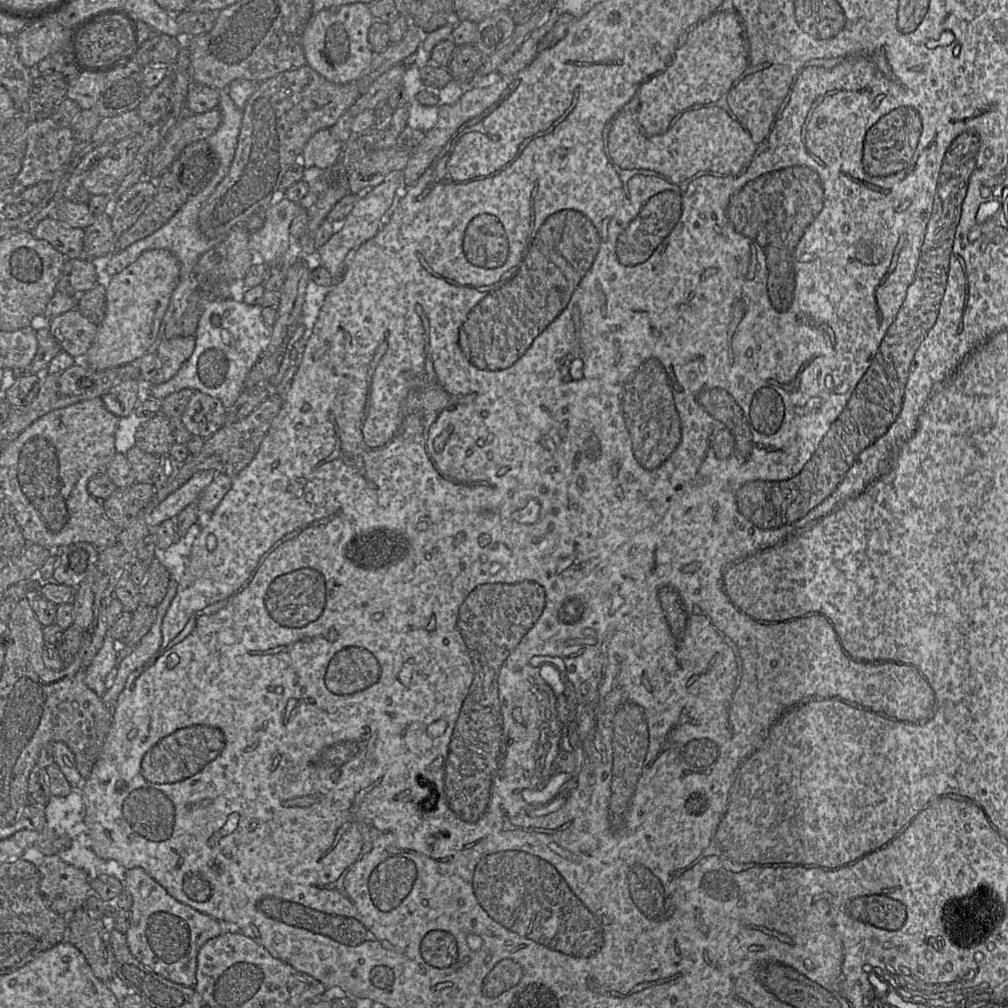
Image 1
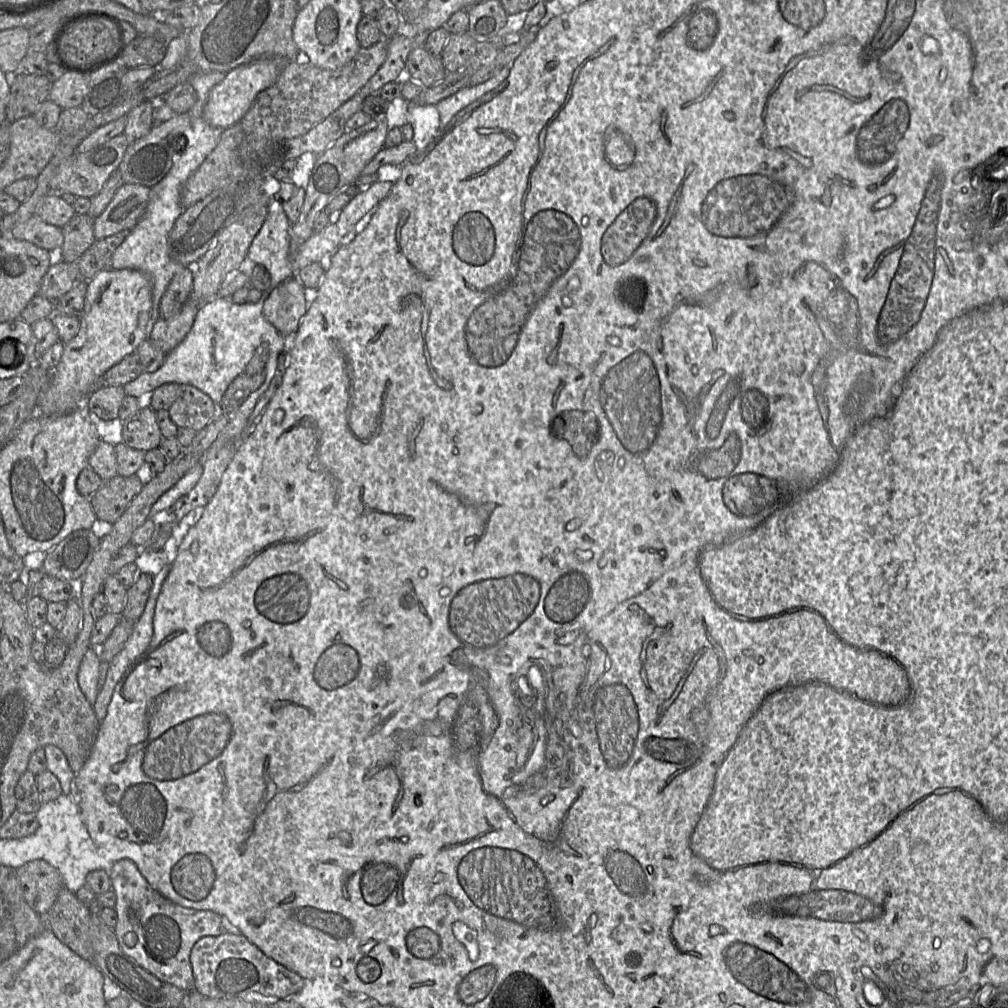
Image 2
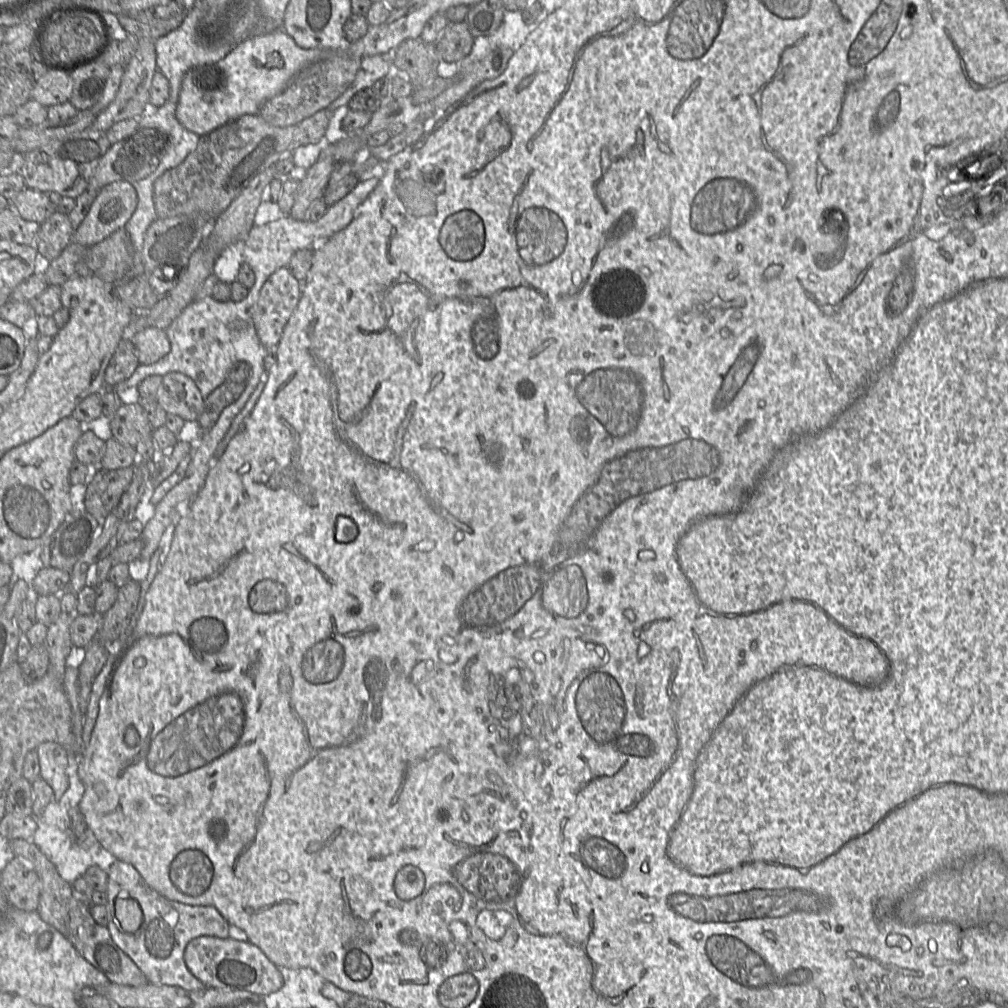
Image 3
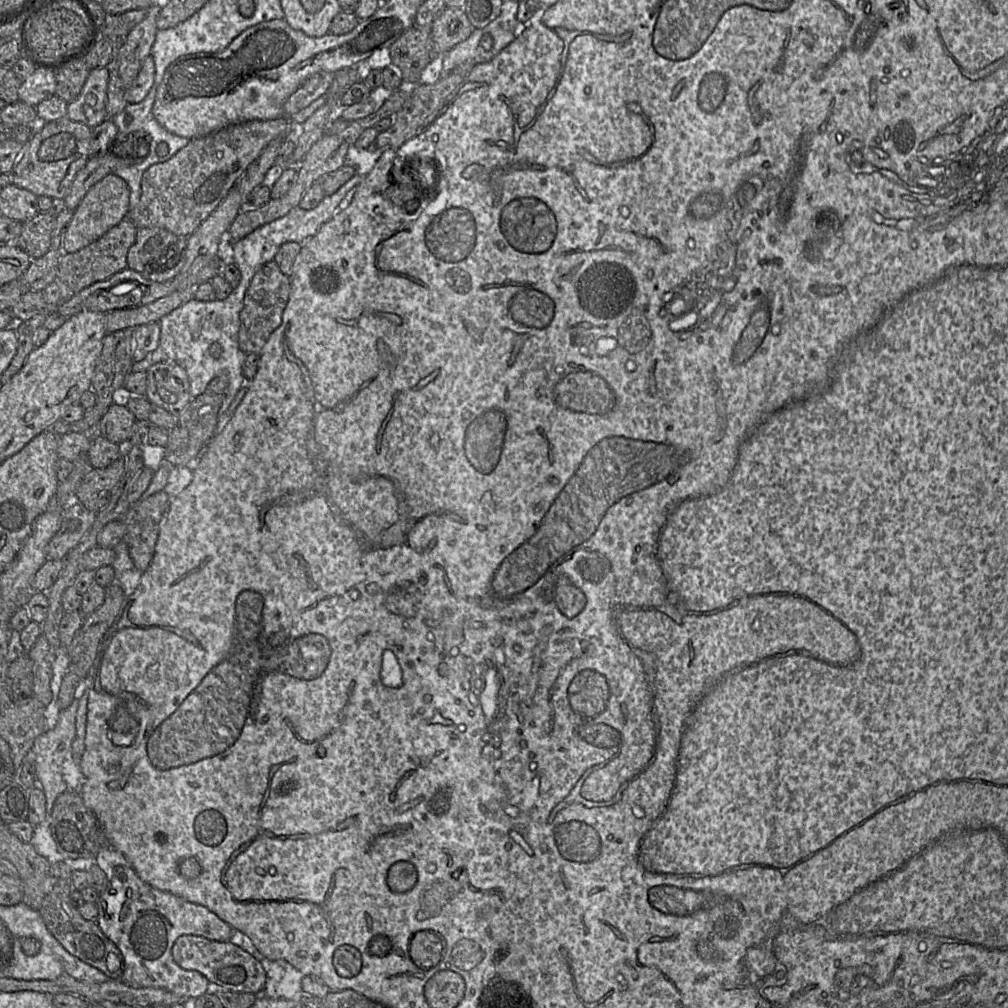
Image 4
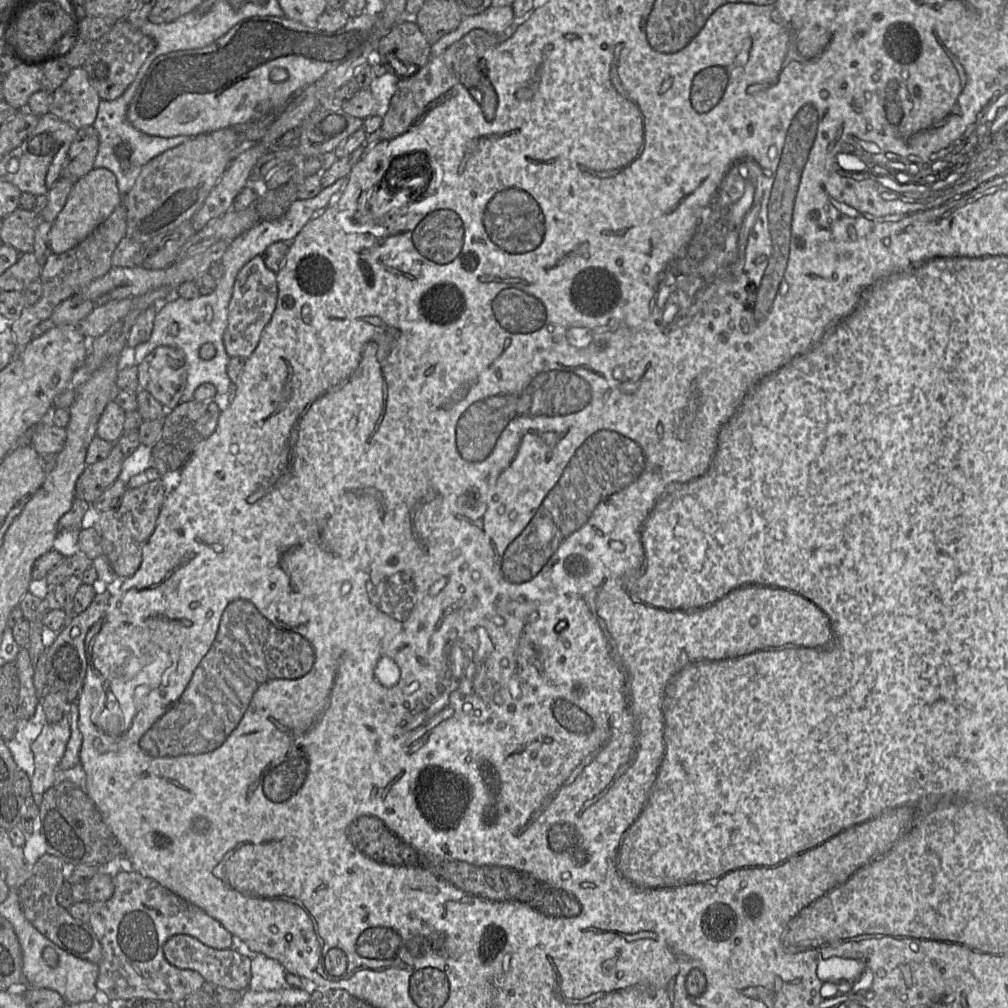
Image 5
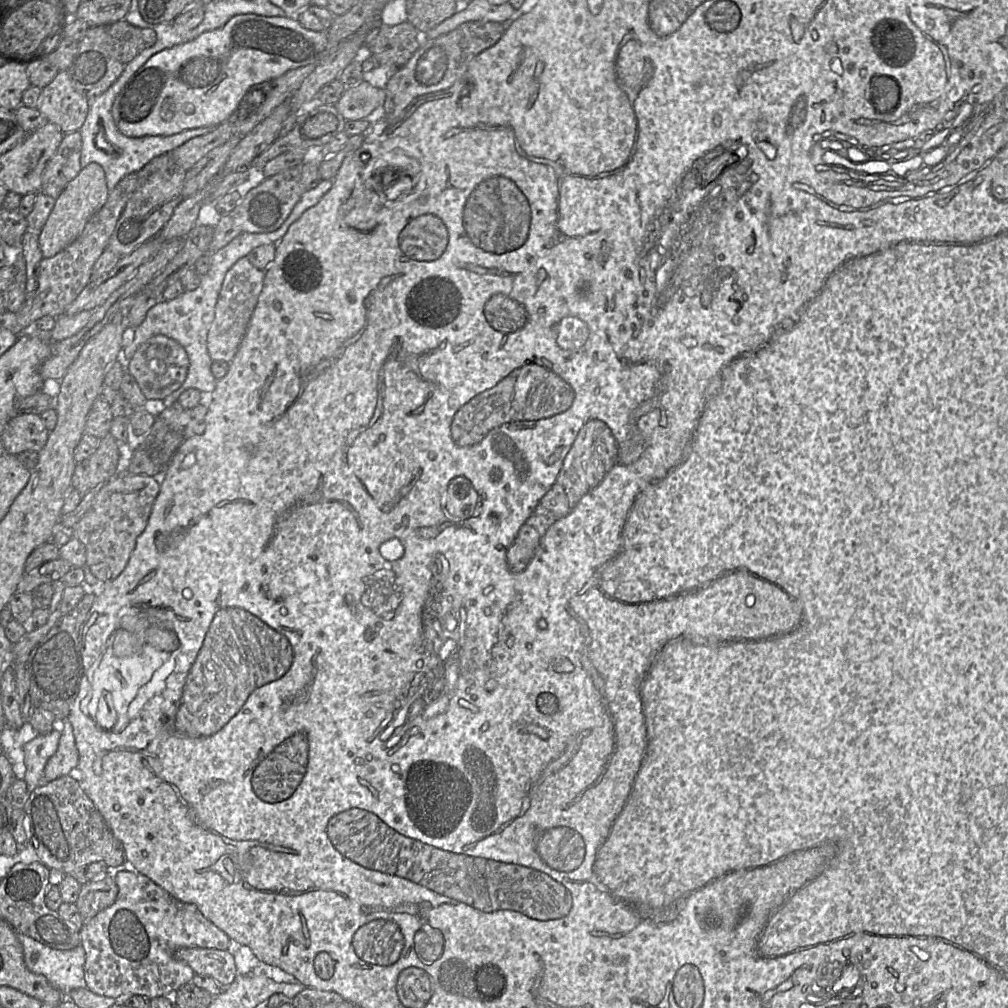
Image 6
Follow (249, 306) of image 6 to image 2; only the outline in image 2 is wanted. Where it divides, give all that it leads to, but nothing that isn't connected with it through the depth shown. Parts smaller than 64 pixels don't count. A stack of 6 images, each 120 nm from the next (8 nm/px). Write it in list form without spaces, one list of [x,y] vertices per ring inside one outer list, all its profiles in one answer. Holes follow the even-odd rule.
[[[292,276],[273,288],[263,304],[265,319],[286,337],[297,331],[307,312],[304,286]]]

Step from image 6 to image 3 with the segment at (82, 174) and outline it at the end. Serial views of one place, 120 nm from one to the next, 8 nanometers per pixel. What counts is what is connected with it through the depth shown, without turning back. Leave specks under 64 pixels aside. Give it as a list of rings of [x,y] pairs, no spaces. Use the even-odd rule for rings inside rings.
[[[115,181],[102,187],[90,210],[74,232],[72,242],[91,247],[125,227],[138,204],[135,187]]]

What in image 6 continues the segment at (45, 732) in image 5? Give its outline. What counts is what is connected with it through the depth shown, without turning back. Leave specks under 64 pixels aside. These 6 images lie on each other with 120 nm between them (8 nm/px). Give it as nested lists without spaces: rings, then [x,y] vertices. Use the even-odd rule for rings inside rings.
[[[53,730],[47,734],[38,735],[24,745],[24,763],[26,765],[24,780],[28,793],[42,784],[44,768],[47,761],[56,753],[60,737],[61,732]]]

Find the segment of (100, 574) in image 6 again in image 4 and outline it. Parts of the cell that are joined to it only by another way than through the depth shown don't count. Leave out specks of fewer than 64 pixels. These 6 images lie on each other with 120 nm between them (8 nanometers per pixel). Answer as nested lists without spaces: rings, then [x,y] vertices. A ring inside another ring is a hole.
[[[161,490],[131,504],[129,510],[120,518],[126,527],[122,541],[128,547],[135,568],[141,572],[144,572],[152,561],[160,522],[169,503],[170,497]]]

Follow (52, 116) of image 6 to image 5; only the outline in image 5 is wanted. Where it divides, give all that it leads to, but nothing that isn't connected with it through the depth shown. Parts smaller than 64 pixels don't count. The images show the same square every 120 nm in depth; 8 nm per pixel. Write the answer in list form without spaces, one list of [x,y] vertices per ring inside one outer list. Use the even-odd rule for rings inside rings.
[[[82,67],[72,68],[68,78],[52,96],[50,114],[78,130],[95,122],[101,98]]]

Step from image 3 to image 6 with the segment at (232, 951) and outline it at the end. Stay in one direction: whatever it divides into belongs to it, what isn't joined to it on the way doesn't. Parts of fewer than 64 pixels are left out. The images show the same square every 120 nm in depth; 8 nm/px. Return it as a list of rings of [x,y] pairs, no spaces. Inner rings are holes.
[[[181,948],[174,958],[185,962],[195,974],[206,975],[223,986],[230,985],[238,975],[234,956],[227,950],[215,948]]]

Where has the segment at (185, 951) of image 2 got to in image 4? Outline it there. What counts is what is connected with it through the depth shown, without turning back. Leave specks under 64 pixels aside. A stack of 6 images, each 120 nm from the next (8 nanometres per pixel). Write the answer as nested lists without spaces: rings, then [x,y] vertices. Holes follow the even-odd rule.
[[[117,866],[114,867],[112,870],[112,873],[110,874],[110,882],[108,884],[108,887],[106,890],[100,894],[99,898],[95,901],[95,903],[98,906],[98,921],[97,924],[101,931],[105,934],[105,936],[110,939],[121,951],[123,958],[124,958],[124,970],[122,975],[120,976],[119,980],[133,988],[147,988],[147,987],[154,987],[154,988],[162,988],[167,991],[170,991],[177,996],[187,999],[187,1002],[185,1005],[189,1006],[190,1001],[193,1001],[193,999],[205,994],[209,990],[216,990],[218,989],[218,986],[215,984],[212,984],[208,981],[208,979],[202,975],[200,972],[196,970],[185,970],[181,968],[173,959],[172,956],[172,947],[175,942],[175,940],[182,936],[182,935],[197,935],[202,936],[206,939],[218,941],[218,942],[229,942],[231,936],[232,936],[232,927],[226,923],[224,920],[219,918],[215,913],[210,911],[208,908],[206,908],[203,905],[192,903],[189,901],[184,900],[181,897],[175,896],[169,892],[159,890],[157,888],[152,887],[151,885],[147,884],[146,882],[142,881],[139,876],[136,874],[134,869],[131,866]]]

